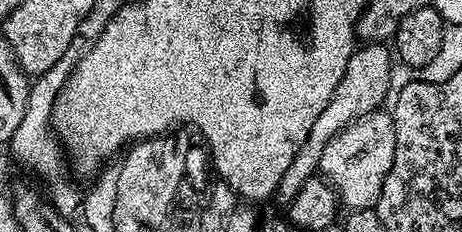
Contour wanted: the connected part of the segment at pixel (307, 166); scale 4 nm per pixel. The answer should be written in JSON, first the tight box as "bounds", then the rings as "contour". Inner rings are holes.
{"bounds":[277,43,393,203],"contour":[[[367,43],[362,47],[356,48],[345,67],[345,75],[341,75],[341,83],[337,83],[337,87],[333,91],[333,99],[329,99],[329,103],[325,103],[325,111],[321,111],[321,115],[317,115],[317,123],[313,123],[313,131],[309,131],[301,151],[297,151],[293,163],[289,163],[289,171],[285,171],[277,190],[278,200],[283,200],[283,203],[292,201],[303,190],[310,177],[316,176],[319,160],[327,144],[342,129],[348,129],[353,122],[367,117],[382,106],[379,104],[386,99],[387,93],[390,94],[392,92],[392,68],[393,53],[386,44]]]}

